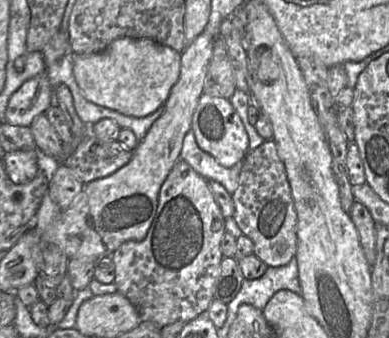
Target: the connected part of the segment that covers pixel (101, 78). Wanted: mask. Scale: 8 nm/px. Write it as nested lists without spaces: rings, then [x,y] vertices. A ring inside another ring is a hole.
[[[121,37],[104,51],[89,55],[73,54],[73,74],[84,97],[99,106],[133,117],[145,117],[167,101],[180,75],[181,53],[148,38]]]

